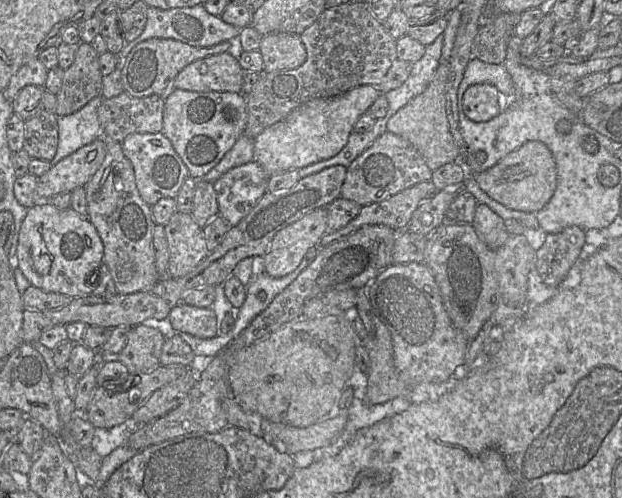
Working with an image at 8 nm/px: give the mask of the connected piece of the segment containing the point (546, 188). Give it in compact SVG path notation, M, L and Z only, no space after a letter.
M527 141L488 170L472 172L479 187L492 199L517 211L537 212L552 198L557 187L557 168L549 148L541 141Z

